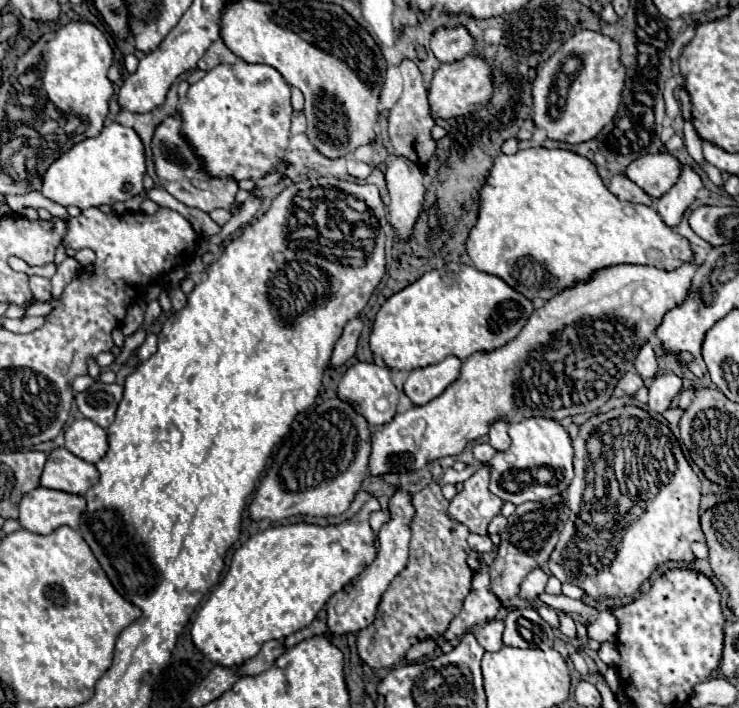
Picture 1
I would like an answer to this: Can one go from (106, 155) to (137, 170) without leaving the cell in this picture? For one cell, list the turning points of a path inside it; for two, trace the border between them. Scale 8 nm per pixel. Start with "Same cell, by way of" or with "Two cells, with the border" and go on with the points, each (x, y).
Same cell, by way of (120, 170)

